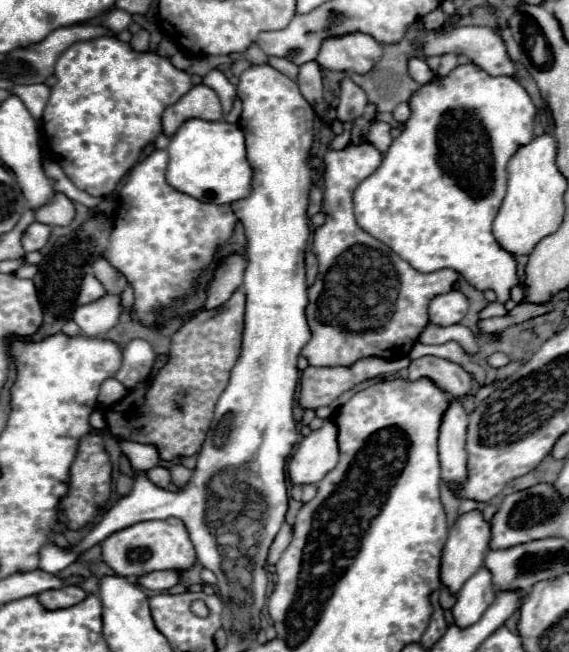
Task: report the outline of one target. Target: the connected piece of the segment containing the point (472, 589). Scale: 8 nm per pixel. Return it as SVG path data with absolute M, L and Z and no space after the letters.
M480 567L458 591L458 601L452 607L456 623L460 623L460 627L476 623L476 619L492 605L492 599L496 599L492 573L486 567Z

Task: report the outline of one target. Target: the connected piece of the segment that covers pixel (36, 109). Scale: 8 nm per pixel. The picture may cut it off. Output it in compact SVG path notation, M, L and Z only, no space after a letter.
M32 83L32 85L16 85L14 91L16 91L16 95L20 95L20 99L24 99L24 105L28 107L30 115L36 121L40 121L44 105L50 95L50 87L44 83Z

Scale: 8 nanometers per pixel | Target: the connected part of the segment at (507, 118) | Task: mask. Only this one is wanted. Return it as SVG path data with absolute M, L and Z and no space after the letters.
M468 63L468 65L458 65L448 77L436 77L432 83L422 85L420 91L416 91L416 95L412 95L410 109L412 109L412 117L406 121L400 137L394 139L394 143L390 145L388 153L384 155L382 165L370 177L366 177L354 191L356 221L366 233L376 237L384 245L388 245L392 251L396 251L414 269L418 269L422 273L430 273L430 271L438 271L438 269L446 269L446 267L454 269L476 289L480 289L480 291L492 289L498 295L498 303L504 305L510 299L510 289L514 285L518 285L520 281L516 275L516 257L498 245L498 241L492 235L492 221L506 195L506 163L512 157L512 151L516 151L516 147L520 147L520 143L528 143L528 139L532 139L532 135L534 135L536 107L534 107L530 95L526 93L526 89L514 77L492 77L486 71L482 71L480 67Z

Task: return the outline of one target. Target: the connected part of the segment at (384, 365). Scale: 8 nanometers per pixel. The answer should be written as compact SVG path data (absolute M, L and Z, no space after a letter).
M364 357L364 359L358 359L356 363L352 363L348 367L308 367L300 379L300 389L302 389L300 391L300 405L304 409L318 409L322 405L330 405L338 395L356 387L358 383L374 379L378 375L398 373L400 369L408 367L408 363L410 363L410 357L402 357L402 359L394 359L394 361L388 361L382 357Z

